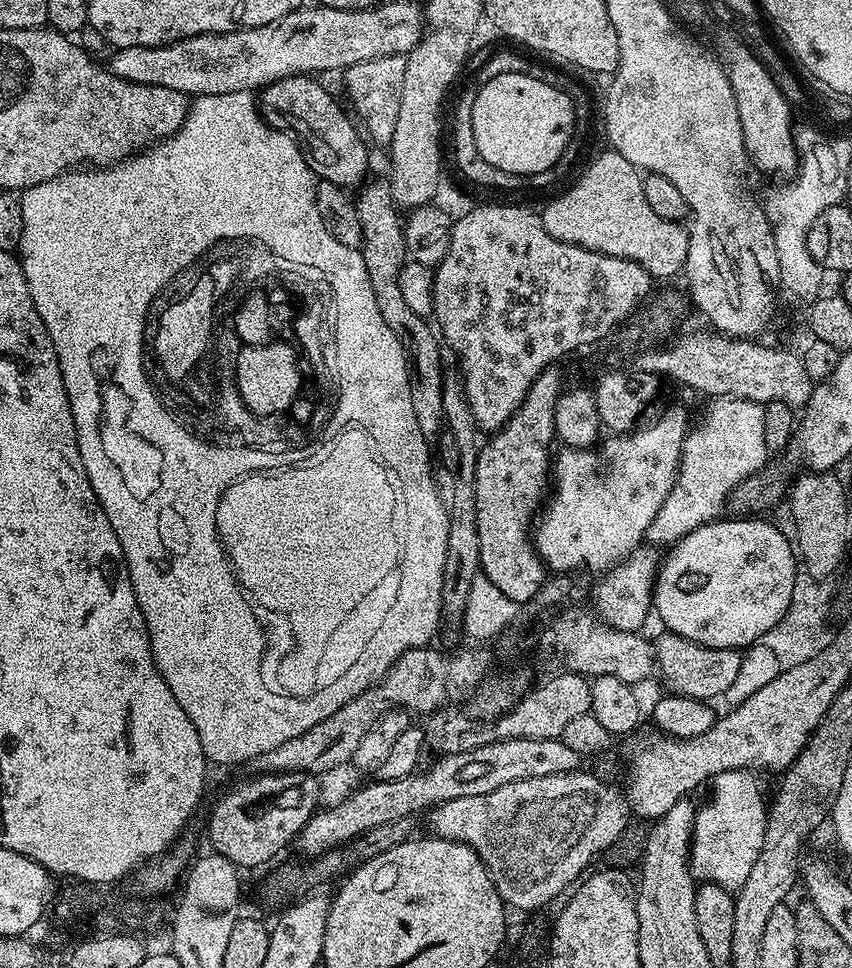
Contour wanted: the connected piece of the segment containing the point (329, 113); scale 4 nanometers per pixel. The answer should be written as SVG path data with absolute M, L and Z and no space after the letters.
M305 74L288 76L269 84L258 96L260 115L268 118L273 112L280 119L279 127L298 137L298 143L308 158L308 165L320 180L341 186L359 185L369 175L365 137L358 134L353 117L347 111L344 113L339 102L316 80L319 79Z

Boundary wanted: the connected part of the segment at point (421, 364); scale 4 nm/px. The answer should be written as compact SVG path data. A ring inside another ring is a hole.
M369 179L359 189L360 196L355 197L358 222L362 222L362 242L359 249L366 262L366 274L370 274L370 286L374 290L374 302L378 302L378 314L386 318L386 326L394 330L398 342L402 342L404 351L408 353L410 403L414 405L420 433L432 442L441 435L445 427L442 390L446 369L444 369L444 360L440 357L442 340L434 331L433 325L425 317L414 314L406 298L402 298L400 275L408 256L402 216L395 202L392 201L391 183L387 179L371 180Z

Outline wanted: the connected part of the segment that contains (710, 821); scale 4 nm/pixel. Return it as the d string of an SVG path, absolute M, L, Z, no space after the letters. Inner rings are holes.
M733 770L718 774L710 782L712 797L696 810L696 821L692 831L692 851L690 853L690 871L697 881L717 884L729 890L739 890L750 878L754 862L762 850L764 831L768 825L769 809L766 807L766 796L760 793L760 784L753 773L748 770Z

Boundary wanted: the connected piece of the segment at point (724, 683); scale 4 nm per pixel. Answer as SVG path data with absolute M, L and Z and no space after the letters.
M664 634L658 644L658 676L664 679L669 693L692 696L696 700L715 701L723 697L738 674L741 653L735 648L707 648L681 636Z

